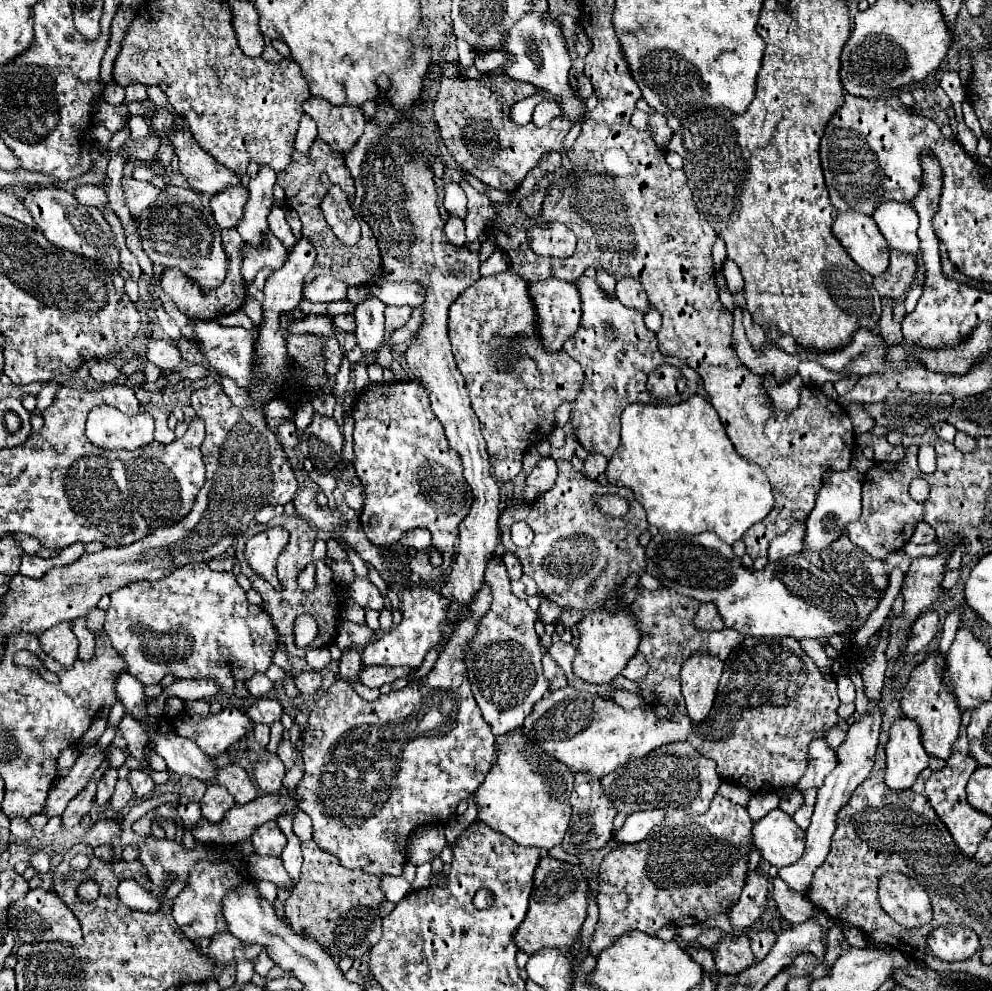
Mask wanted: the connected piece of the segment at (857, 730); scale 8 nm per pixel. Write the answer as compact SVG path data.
M879 700L879 702L869 702L865 714L859 716L855 722L851 722L845 742L835 750L835 754L837 754L837 768L825 778L823 786L821 786L819 792L817 792L815 812L813 812L811 826L809 826L807 838L805 838L805 840L807 840L807 842L805 842L805 852L803 852L803 856L801 856L795 864L791 864L791 866L779 870L779 876L787 882L787 886L789 886L791 890L807 892L807 886L811 886L811 872L815 872L815 868L819 868L819 866L825 862L825 858L827 858L827 854L829 854L831 834L833 834L833 830L835 830L835 818L837 818L839 808L847 804L847 800L851 798L853 790L867 778L867 774L869 774L871 768L873 768L875 750L877 750L877 744L879 744L881 714L883 714L881 700Z

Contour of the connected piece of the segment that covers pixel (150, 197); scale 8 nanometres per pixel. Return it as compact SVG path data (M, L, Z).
M123 178L121 184L125 188L125 200L133 218L139 218L139 214L147 210L151 202L155 202L155 196L159 196L161 192L151 182L139 182L133 178Z

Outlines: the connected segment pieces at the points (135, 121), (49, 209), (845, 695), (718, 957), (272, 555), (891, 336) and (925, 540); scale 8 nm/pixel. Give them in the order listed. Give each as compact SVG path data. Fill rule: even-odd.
M131 118L129 120L129 130L133 138L145 138L149 134L149 126L145 122L145 118Z
M33 188L25 194L23 206L27 206L37 228L55 246L83 254L87 258L97 258L111 270L119 268L115 236L113 236L109 224L105 222L103 214L97 208L81 206L79 202L75 202L75 196L71 192L65 192L61 188Z
M839 676L837 678L837 696L843 704L855 702L855 686L853 686L849 676Z
M723 938L723 946L715 952L715 966L721 974L739 974L753 966L753 952L747 938Z
M267 528L265 532L249 538L245 546L245 560L249 568L279 592L283 590L283 586L277 580L275 562L283 546L287 546L287 530L283 528Z
M897 304L897 306L883 306L883 314L879 318L879 330L883 332L883 336L891 342L897 342L903 338L901 334L901 320L905 314L905 306Z
M919 522L915 526L915 532L911 536L911 542L915 544L929 544L929 542L935 542L935 530L931 530L931 526L927 522Z

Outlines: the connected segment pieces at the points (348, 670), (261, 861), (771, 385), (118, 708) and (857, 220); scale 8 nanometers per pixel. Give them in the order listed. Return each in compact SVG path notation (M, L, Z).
M345 648L343 650L343 656L339 660L339 674L343 678L349 678L349 680L357 680L359 676L359 670L363 668L361 664L361 656L355 648Z
M251 854L249 862L247 862L247 870L253 878L273 882L277 888L289 890L293 886L293 880L287 874L281 858L263 858L263 856Z
M765 374L765 386L769 398L775 402L775 408L783 412L791 412L799 404L799 390L803 386L801 376L793 376L789 382L775 384L775 378L771 374Z
M117 701L113 706L114 707L111 708L109 713L107 727L118 726L125 715L124 707L119 701Z
M843 212L833 222L833 236L841 242L847 254L853 258L861 270L871 276L885 272L889 264L887 240L879 234L871 216L859 212Z

